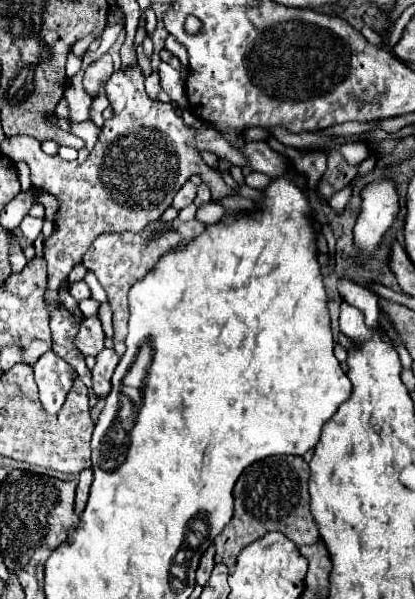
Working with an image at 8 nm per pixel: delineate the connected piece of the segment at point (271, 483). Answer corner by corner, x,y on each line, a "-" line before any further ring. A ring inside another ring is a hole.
294,455
270,457
266,461
252,463
248,469
244,469
234,487
234,517
224,527
224,531
214,537
214,561
224,563
232,569
236,565
240,551
246,545
262,539
270,531
286,535
290,541
294,541
298,549
302,545
316,543
318,529
308,511
308,475
308,463
302,457

